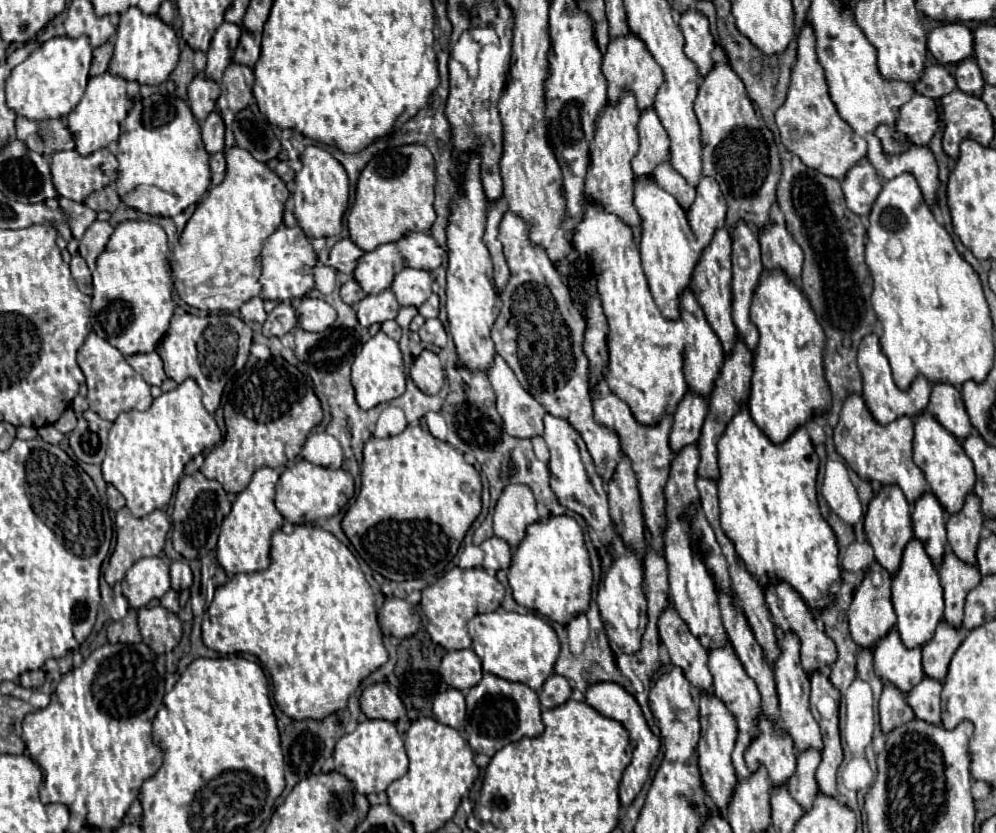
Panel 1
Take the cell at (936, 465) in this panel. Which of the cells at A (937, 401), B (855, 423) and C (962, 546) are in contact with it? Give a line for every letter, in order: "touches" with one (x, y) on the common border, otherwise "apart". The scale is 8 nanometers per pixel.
A: touches (943, 427)
B: touches (914, 460)
C: touches (962, 506)

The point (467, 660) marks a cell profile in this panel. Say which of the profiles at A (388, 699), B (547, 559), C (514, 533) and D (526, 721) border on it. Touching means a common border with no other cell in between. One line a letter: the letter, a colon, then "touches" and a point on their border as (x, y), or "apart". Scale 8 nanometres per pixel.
A: apart
B: apart
C: apart
D: touches (474, 685)

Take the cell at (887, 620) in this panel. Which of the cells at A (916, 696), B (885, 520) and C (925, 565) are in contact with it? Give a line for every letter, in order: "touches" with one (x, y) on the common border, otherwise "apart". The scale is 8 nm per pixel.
A: apart
B: touches (883, 568)
C: touches (892, 602)

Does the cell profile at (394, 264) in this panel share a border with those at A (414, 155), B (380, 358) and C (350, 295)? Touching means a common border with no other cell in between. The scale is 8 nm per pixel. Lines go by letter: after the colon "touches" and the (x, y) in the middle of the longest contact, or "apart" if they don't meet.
A: touches (380, 245)
B: apart
C: touches (359, 284)

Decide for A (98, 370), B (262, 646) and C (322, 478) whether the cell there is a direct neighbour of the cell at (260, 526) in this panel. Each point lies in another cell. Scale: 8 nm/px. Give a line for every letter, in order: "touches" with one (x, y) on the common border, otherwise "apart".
A: apart
B: touches (268, 555)
C: touches (274, 499)

